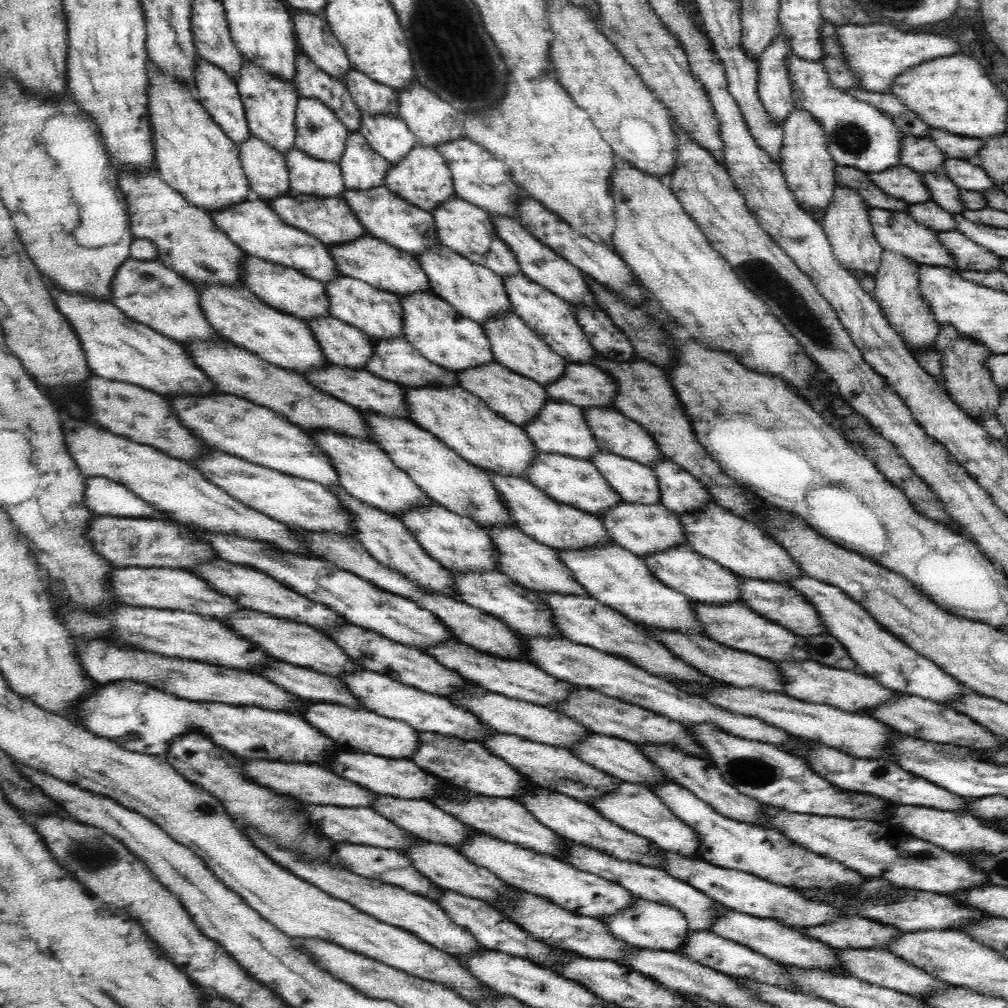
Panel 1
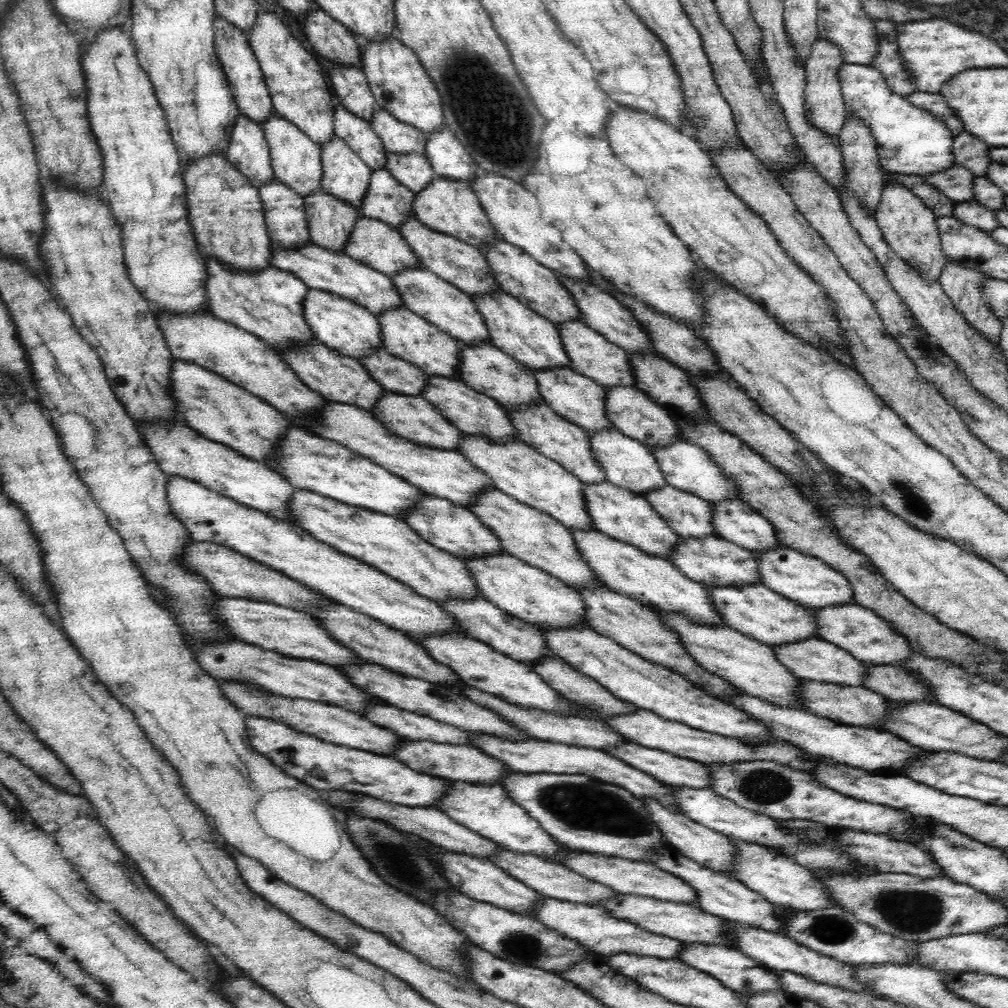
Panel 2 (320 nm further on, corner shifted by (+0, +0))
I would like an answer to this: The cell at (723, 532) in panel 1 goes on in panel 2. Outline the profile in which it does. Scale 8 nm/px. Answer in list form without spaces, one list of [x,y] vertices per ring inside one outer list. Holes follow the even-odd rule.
[[[778,547],[773,551],[756,555],[760,560],[759,573],[763,584],[788,600],[797,602],[810,610],[855,604],[851,582],[848,582],[840,571],[834,570],[819,559],[788,547]]]

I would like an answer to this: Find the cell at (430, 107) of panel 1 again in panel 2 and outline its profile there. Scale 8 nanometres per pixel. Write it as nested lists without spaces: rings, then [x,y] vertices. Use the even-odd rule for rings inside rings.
[[[448,126],[428,135],[425,156],[435,176],[470,184],[478,174],[479,166],[462,143],[452,135]]]

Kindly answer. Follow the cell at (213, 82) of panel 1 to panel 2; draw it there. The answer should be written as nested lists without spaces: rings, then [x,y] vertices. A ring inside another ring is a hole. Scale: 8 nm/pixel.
[[[242,114],[236,119],[226,157],[252,184],[263,185],[275,178],[263,128]]]

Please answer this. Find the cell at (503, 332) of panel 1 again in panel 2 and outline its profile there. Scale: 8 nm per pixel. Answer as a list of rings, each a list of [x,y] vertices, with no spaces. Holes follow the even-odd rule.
[[[570,367],[551,371],[536,371],[535,377],[543,400],[562,419],[580,426],[588,436],[615,430],[614,425],[608,421],[605,411],[607,389],[596,381],[578,374]]]

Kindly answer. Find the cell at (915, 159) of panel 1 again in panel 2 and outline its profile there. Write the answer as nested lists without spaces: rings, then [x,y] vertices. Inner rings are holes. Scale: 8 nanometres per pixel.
[[[964,132],[954,139],[954,162],[971,170],[976,177],[987,176],[989,166],[994,163],[989,157],[991,148],[992,146],[988,146],[983,140]]]

